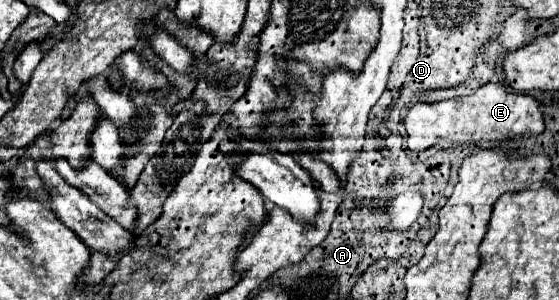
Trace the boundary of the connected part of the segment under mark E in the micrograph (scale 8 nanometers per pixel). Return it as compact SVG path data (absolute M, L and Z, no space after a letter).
M485 83L475 93L459 97L457 101L437 101L437 103L417 103L409 109L405 117L407 145L413 151L423 151L441 141L457 145L503 145L507 137L523 133L541 133L543 131L543 113L541 103L527 93L507 91L501 83Z

